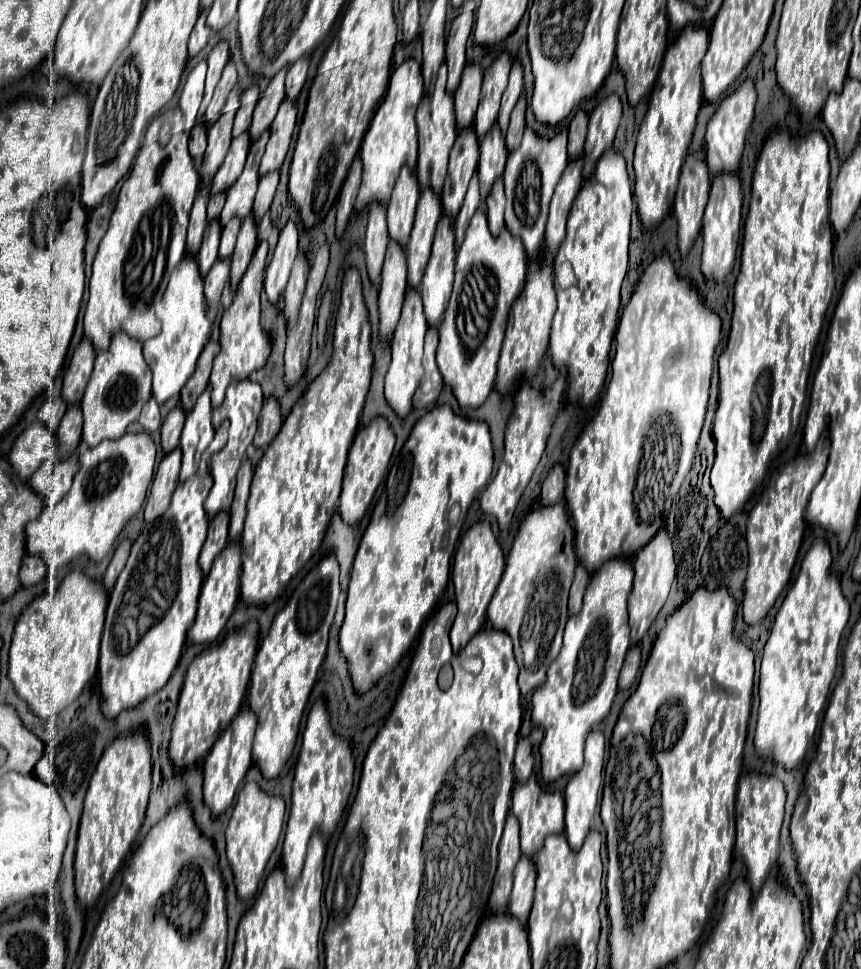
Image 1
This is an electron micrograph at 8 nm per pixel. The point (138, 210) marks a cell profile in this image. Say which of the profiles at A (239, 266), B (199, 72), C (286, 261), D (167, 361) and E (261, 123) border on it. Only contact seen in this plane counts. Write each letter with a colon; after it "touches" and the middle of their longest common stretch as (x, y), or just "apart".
A: apart
B: touches (183, 117)
C: apart
D: touches (170, 275)
E: apart

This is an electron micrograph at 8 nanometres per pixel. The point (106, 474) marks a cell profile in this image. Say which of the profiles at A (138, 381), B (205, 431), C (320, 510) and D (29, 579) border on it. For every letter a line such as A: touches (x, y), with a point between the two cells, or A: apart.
A: touches (104, 439)
B: apart
C: apart
D: touches (41, 559)

